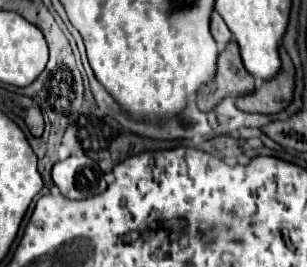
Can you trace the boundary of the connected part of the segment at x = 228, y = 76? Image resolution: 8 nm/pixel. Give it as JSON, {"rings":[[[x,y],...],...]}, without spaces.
{"rings":[[[235,40],[219,52],[217,58],[217,76],[201,92],[197,92],[197,106],[203,112],[213,110],[213,106],[225,96],[239,96],[255,90],[255,78],[245,70],[239,56],[239,46]]]}

